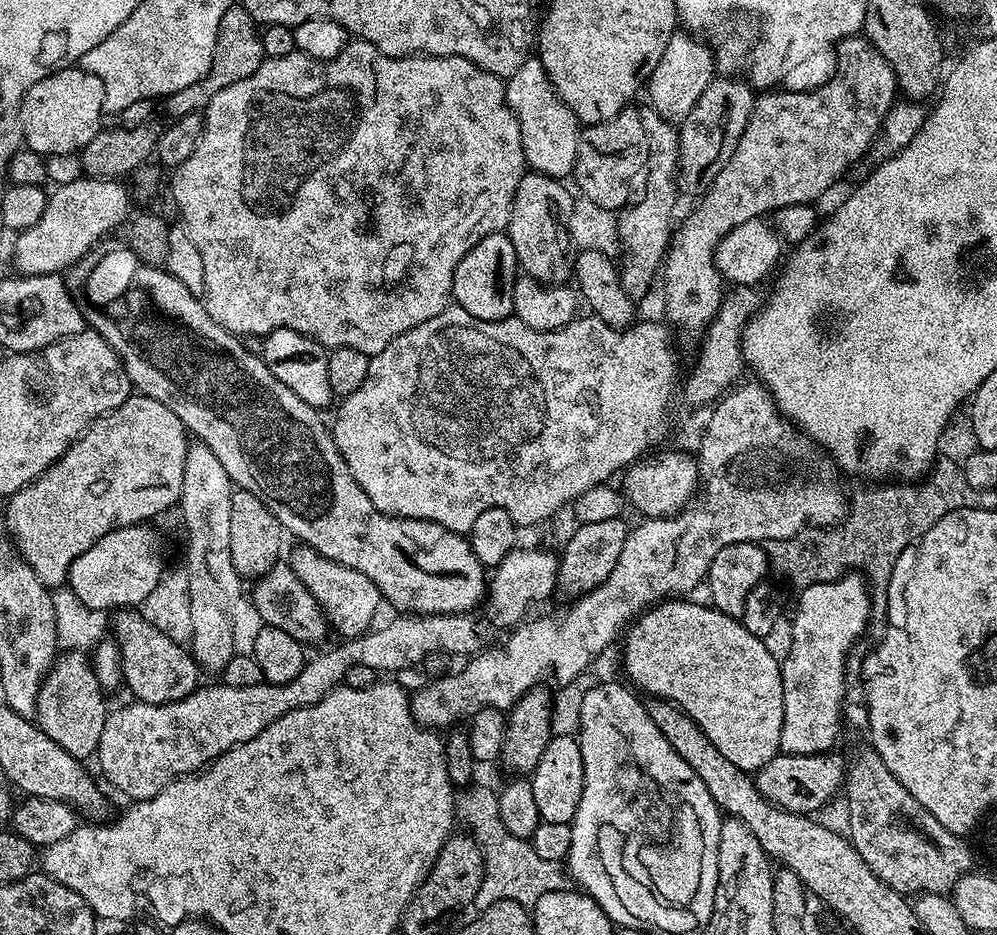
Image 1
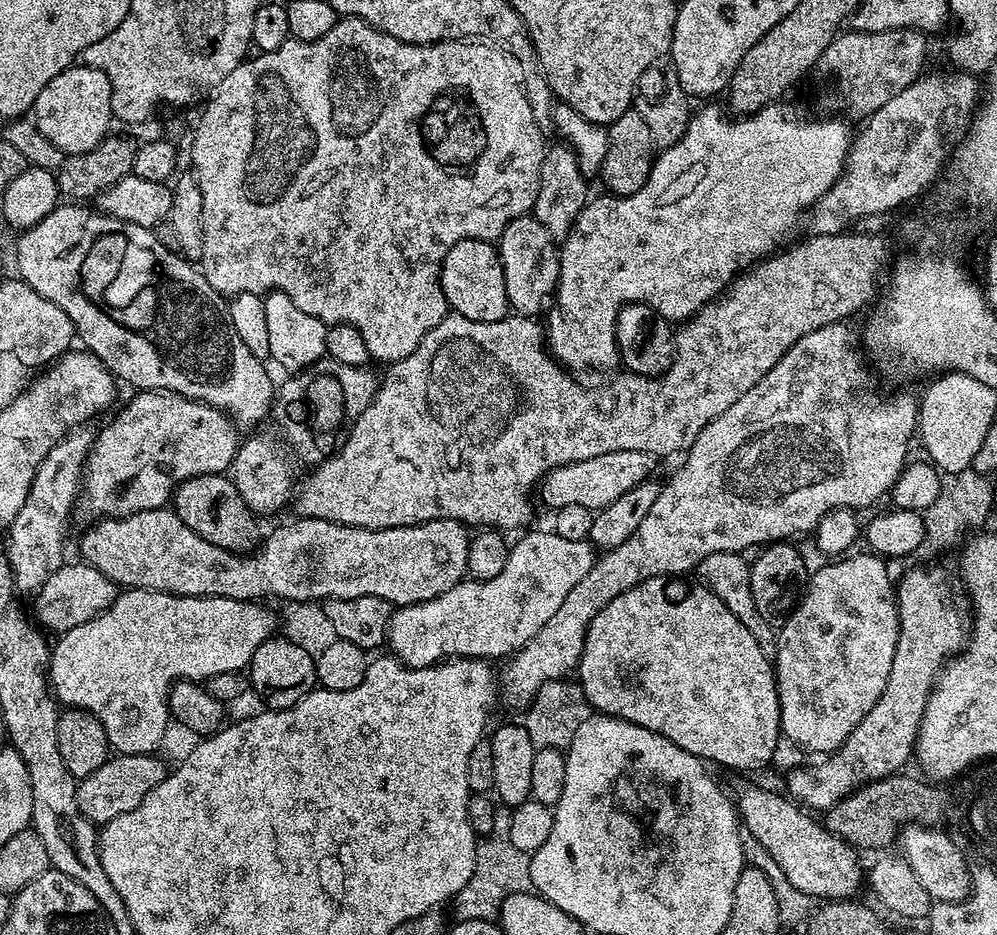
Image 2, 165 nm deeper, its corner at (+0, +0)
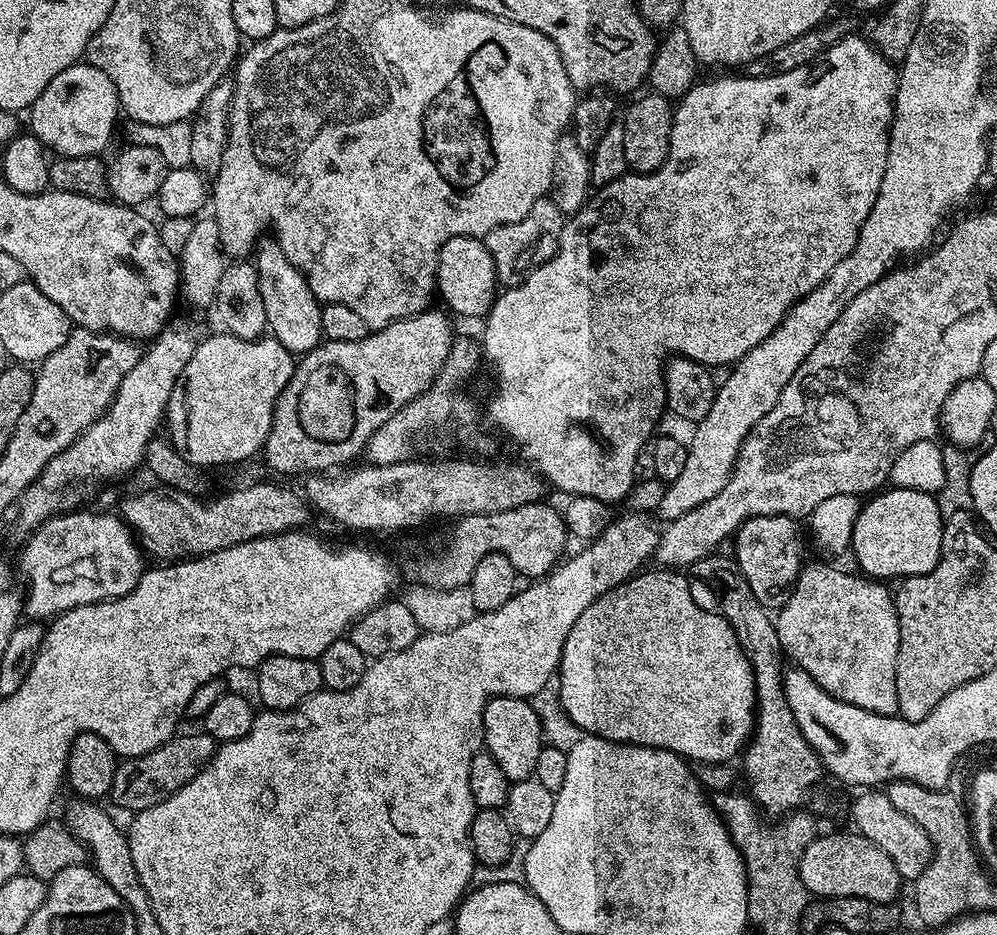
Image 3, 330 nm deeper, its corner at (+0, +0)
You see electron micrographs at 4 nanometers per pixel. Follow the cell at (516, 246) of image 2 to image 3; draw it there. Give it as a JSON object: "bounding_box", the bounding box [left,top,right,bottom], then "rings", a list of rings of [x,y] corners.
{"bounding_box":[483,198,562,286],"rings":[[[545,198],[530,206],[526,218],[490,230],[483,241],[490,250],[490,258],[494,258],[497,281],[504,286],[518,284],[529,272],[545,264],[558,250],[561,227],[562,215],[558,206],[551,198]]]}

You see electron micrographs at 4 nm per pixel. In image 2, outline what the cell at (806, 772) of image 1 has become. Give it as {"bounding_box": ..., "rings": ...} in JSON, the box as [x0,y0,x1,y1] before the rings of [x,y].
{"bounding_box":[786,568,970,810],"rings":[[[912,568],[904,577],[899,577],[898,587],[896,588],[896,603],[900,609],[900,633],[898,634],[898,642],[896,643],[896,653],[894,654],[894,662],[890,666],[890,678],[886,678],[886,690],[882,690],[882,698],[878,698],[878,702],[870,710],[870,714],[866,714],[866,718],[862,718],[862,722],[853,728],[852,733],[844,739],[844,744],[837,751],[831,753],[820,765],[812,764],[809,768],[796,768],[788,776],[788,789],[786,789],[787,795],[791,797],[795,803],[803,806],[805,809],[813,810],[812,808],[821,808],[821,810],[827,810],[846,798],[852,792],[855,792],[861,785],[870,783],[872,780],[880,780],[886,778],[892,773],[899,773],[904,763],[907,760],[911,761],[914,756],[914,749],[916,746],[916,735],[920,729],[920,723],[922,722],[922,714],[926,710],[926,702],[930,698],[932,693],[932,687],[936,685],[936,677],[940,675],[946,661],[957,655],[967,645],[968,637],[970,635],[970,620],[964,612],[955,604],[956,596],[952,593],[952,580],[948,577],[948,572],[944,568]]]}

